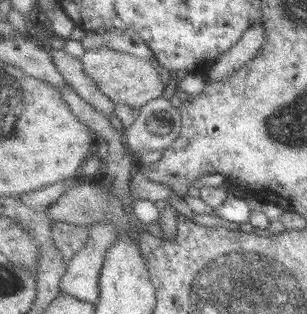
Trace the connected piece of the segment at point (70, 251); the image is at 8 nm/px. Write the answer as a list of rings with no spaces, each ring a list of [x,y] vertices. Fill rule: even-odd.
[[[63,221],[52,224],[52,239],[67,265],[75,259],[84,246],[87,246],[90,236],[90,225],[74,225]]]

